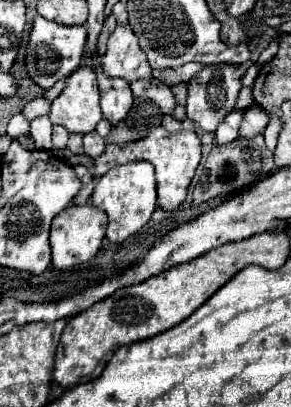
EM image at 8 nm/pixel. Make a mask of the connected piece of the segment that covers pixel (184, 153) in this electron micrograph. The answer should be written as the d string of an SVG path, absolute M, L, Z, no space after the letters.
M153 127L145 139L139 139L135 143L127 143L127 147L115 147L107 145L103 155L95 159L97 175L107 173L109 169L117 165L125 165L131 161L149 161L155 167L155 179L157 179L157 205L165 211L175 211L185 201L187 187L195 175L195 169L201 161L201 139L193 129L181 129L181 131L167 131L165 127Z

